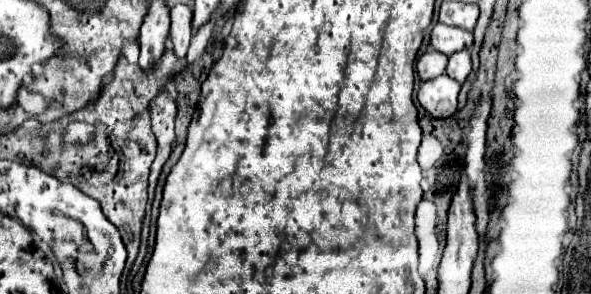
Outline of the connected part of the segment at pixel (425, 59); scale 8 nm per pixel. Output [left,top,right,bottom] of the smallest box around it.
[417,51,447,81]

